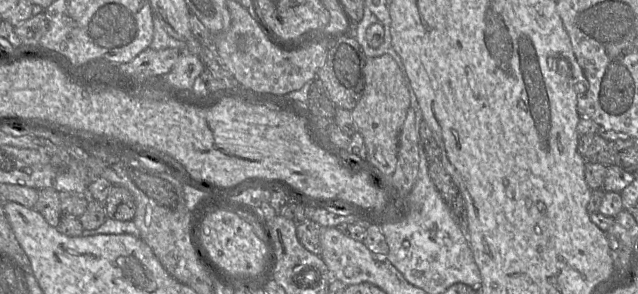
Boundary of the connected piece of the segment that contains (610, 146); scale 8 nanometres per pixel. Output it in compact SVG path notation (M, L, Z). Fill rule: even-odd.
M598 133L579 136L578 152L585 162L605 166L621 165L620 152L614 148L614 142L604 139Z

